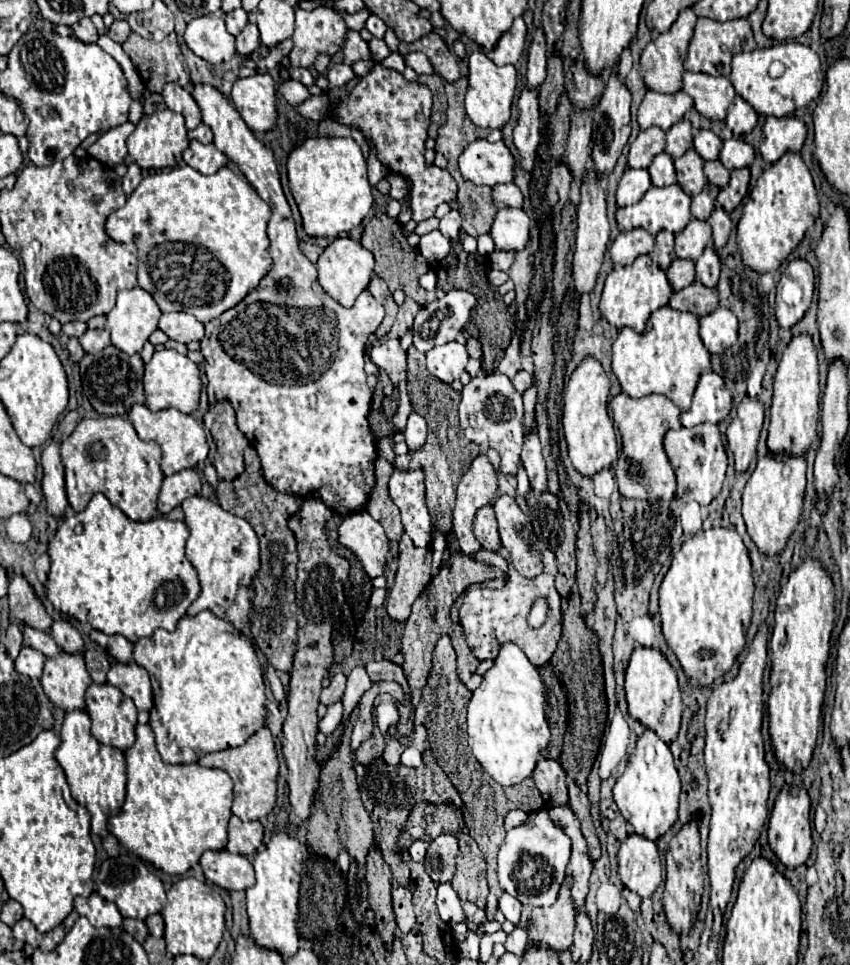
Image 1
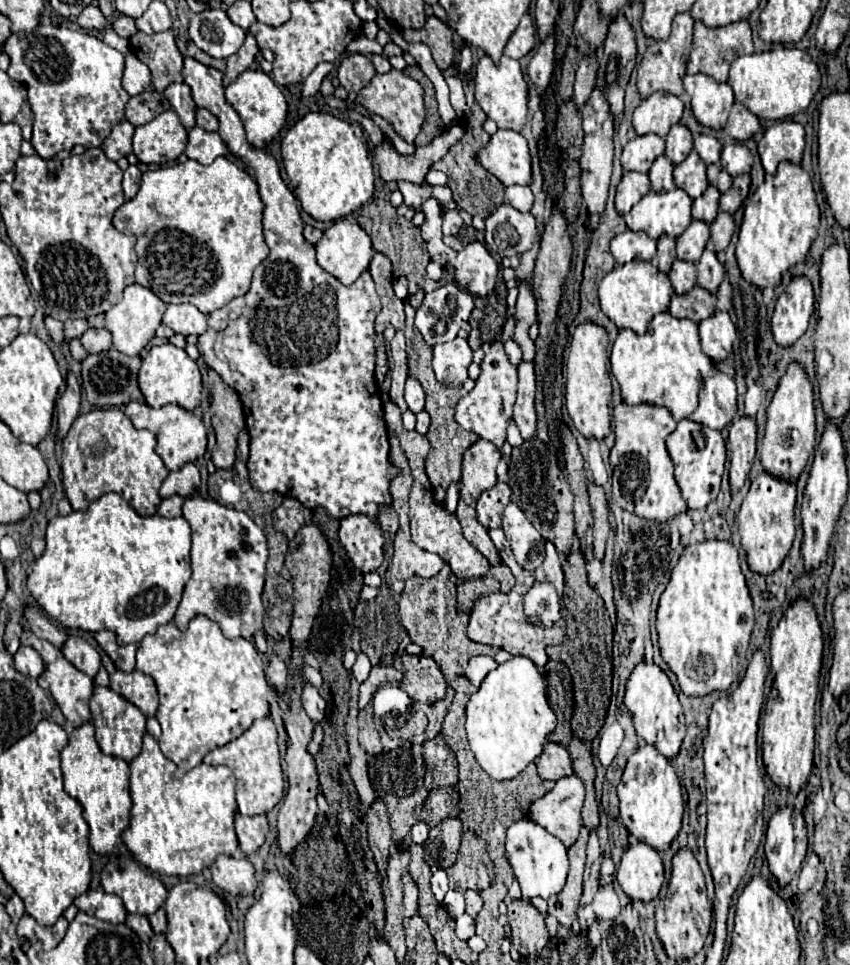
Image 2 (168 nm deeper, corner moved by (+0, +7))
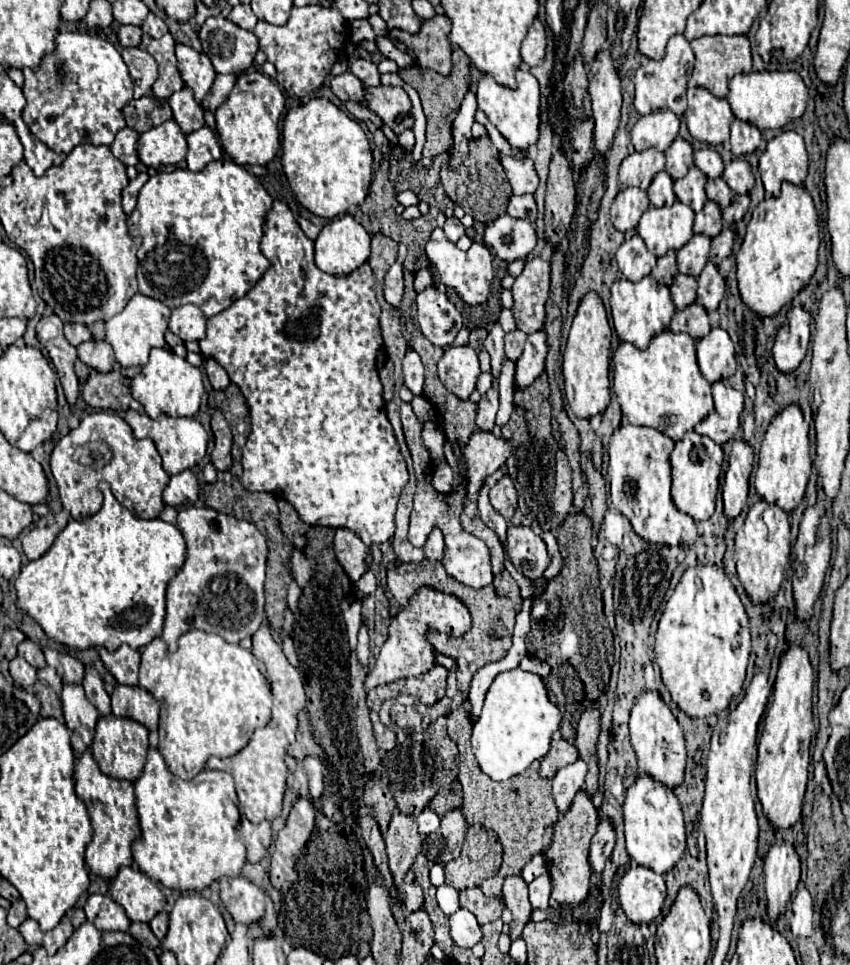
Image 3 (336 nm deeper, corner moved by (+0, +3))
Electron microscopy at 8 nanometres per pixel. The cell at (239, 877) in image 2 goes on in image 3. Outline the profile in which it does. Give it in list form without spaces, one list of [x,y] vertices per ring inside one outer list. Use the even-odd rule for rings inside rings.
[[[243,876],[221,878],[221,900],[237,924],[253,926],[265,916],[265,892]]]

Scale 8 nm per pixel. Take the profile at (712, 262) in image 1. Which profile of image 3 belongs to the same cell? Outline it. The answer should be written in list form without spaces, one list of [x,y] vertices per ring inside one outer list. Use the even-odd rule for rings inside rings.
[[[707,262],[707,266],[703,268],[701,276],[697,278],[699,282],[699,290],[697,290],[697,304],[701,304],[707,312],[717,310],[721,298],[725,296],[725,280],[719,274],[717,266]]]

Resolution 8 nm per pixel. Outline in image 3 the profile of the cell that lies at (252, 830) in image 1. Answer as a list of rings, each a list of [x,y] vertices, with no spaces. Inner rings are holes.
[[[243,818],[239,826],[239,834],[247,848],[247,860],[251,864],[261,862],[271,844],[271,822],[263,820],[259,824],[251,824],[247,818]]]

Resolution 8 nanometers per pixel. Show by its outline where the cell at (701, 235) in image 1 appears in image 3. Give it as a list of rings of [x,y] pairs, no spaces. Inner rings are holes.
[[[695,234],[679,252],[677,252],[677,266],[681,274],[699,276],[709,260],[709,244],[711,238],[703,234]]]

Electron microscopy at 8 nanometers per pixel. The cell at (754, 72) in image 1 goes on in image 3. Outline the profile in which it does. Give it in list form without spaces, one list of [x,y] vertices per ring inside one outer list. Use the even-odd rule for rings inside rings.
[[[775,70],[775,72],[751,72],[751,74],[739,74],[729,84],[729,96],[727,102],[731,106],[731,112],[735,118],[749,122],[757,126],[759,130],[773,128],[779,130],[787,122],[793,122],[801,118],[807,106],[807,86],[803,78],[793,70]]]

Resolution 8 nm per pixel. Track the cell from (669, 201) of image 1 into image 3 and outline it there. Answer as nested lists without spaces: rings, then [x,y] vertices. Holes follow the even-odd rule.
[[[679,200],[673,206],[655,208],[641,216],[637,232],[645,240],[649,252],[663,256],[669,250],[681,250],[693,238],[693,210]]]

